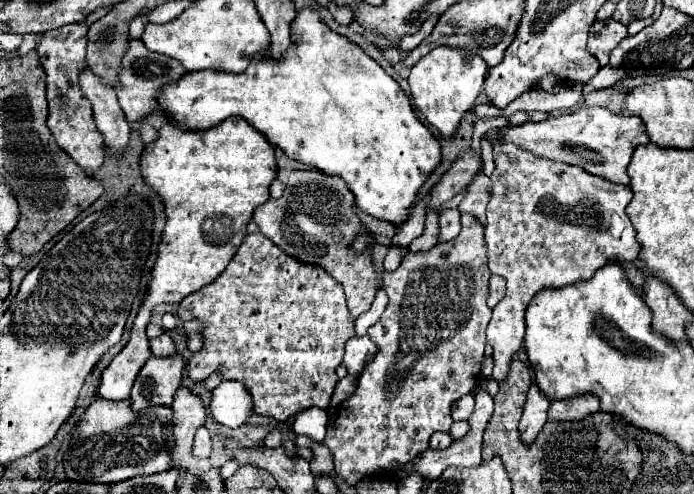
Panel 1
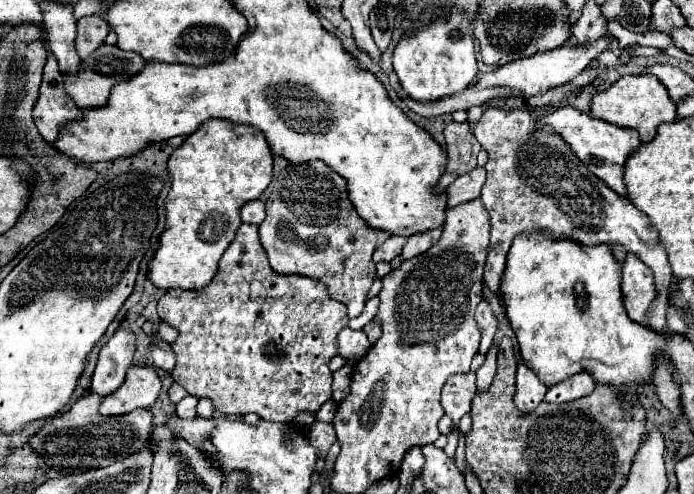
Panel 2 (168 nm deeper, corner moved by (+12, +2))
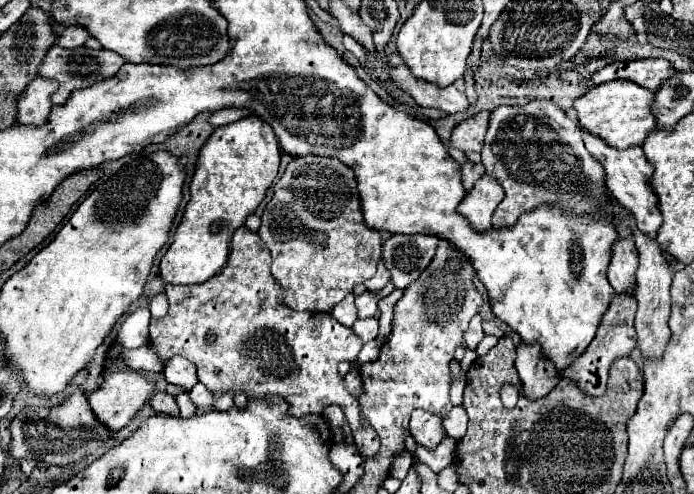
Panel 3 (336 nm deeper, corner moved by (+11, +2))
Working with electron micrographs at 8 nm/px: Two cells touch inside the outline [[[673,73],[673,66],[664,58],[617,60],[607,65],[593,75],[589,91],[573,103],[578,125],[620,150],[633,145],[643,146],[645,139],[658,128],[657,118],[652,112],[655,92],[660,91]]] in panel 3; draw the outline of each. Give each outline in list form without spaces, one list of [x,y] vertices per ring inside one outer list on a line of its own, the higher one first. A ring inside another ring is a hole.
[[[664,58],[617,60],[601,71],[597,71],[591,78],[590,86],[626,79],[641,84],[641,87],[655,93],[660,91],[661,86],[664,86],[664,82],[669,80],[673,73],[673,66]]]
[[[626,79],[609,81],[590,86],[589,91],[574,101],[573,113],[582,130],[593,132],[612,147],[625,150],[633,145],[643,146],[651,132],[657,130],[657,118],[652,112],[654,98],[655,93],[641,84]]]

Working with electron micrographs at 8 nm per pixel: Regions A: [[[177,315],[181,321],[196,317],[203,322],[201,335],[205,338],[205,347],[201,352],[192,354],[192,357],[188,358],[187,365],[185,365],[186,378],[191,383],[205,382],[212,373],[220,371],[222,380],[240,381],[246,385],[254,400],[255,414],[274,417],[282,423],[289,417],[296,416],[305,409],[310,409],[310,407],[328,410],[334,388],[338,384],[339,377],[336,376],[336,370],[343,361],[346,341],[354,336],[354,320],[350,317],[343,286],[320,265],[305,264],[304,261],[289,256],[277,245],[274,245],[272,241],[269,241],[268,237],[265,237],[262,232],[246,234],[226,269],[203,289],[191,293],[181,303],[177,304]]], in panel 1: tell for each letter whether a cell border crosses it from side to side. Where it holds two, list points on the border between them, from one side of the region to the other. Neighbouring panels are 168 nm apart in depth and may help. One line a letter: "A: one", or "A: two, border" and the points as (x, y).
A: one

